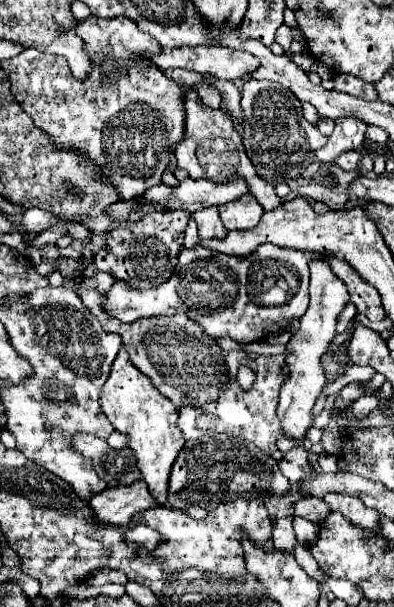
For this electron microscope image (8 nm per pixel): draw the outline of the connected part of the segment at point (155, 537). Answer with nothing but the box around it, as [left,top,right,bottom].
[125,523,163,551]

